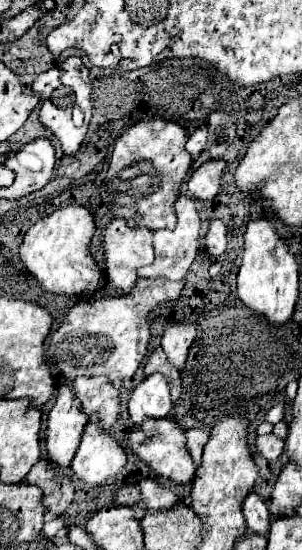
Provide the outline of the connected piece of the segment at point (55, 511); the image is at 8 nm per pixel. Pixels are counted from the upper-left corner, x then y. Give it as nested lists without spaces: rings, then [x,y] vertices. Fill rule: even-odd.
[[[41,459],[31,473],[27,475],[27,483],[37,485],[43,489],[45,497],[43,497],[43,505],[47,507],[49,515],[63,515],[65,509],[73,503],[73,495],[75,495],[75,487],[73,487],[73,479],[69,475],[65,475],[63,471],[53,469],[51,461]]]

